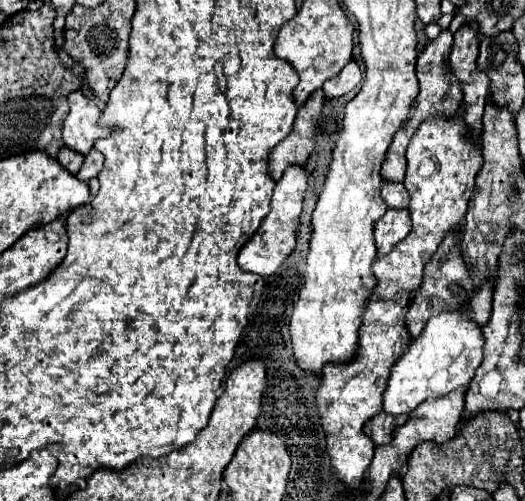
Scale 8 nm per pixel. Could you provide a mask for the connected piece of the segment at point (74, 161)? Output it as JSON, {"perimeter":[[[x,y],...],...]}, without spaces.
{"perimeter":[[[63,147],[63,149],[59,151],[57,159],[59,159],[59,163],[61,163],[69,173],[77,175],[79,169],[81,169],[81,165],[83,165],[83,159],[85,159],[85,157],[81,157],[81,153],[77,153],[77,151],[69,149],[69,147]]]}

